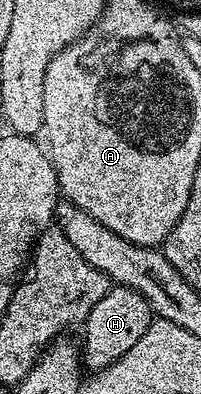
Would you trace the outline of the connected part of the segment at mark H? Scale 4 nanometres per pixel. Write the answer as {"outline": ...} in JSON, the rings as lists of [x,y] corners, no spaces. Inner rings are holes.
{"outline":[[[111,286],[110,291],[104,293],[104,297],[100,297],[100,301],[96,301],[96,305],[92,305],[86,318],[84,324],[86,332],[83,333],[82,339],[80,338],[80,354],[83,364],[91,372],[103,371],[124,353],[128,353],[128,349],[132,349],[132,345],[136,345],[136,341],[140,341],[140,337],[144,337],[151,322],[150,306],[148,301],[144,301],[144,297],[140,297],[140,293],[127,287]]]}

